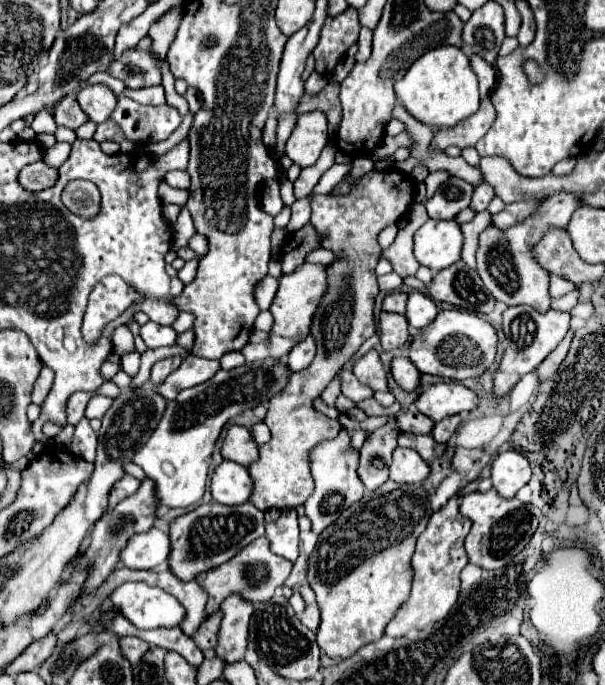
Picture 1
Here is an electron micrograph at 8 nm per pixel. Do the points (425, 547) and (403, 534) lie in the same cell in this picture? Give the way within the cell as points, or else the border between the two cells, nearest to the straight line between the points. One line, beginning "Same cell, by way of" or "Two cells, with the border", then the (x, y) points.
Two cells, with the border (392, 620), (395, 611), (409, 598), (413, 580), (415, 545), (420, 534), (426, 529), (433, 511)

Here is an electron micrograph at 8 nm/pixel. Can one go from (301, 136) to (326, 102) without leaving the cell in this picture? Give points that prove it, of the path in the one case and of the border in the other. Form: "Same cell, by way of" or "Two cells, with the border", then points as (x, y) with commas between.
Two cells, with the border (299, 115), (315, 111), (320, 111), (321, 113), (324, 113), (325, 117), (327, 118), (329, 135), (331, 137)

